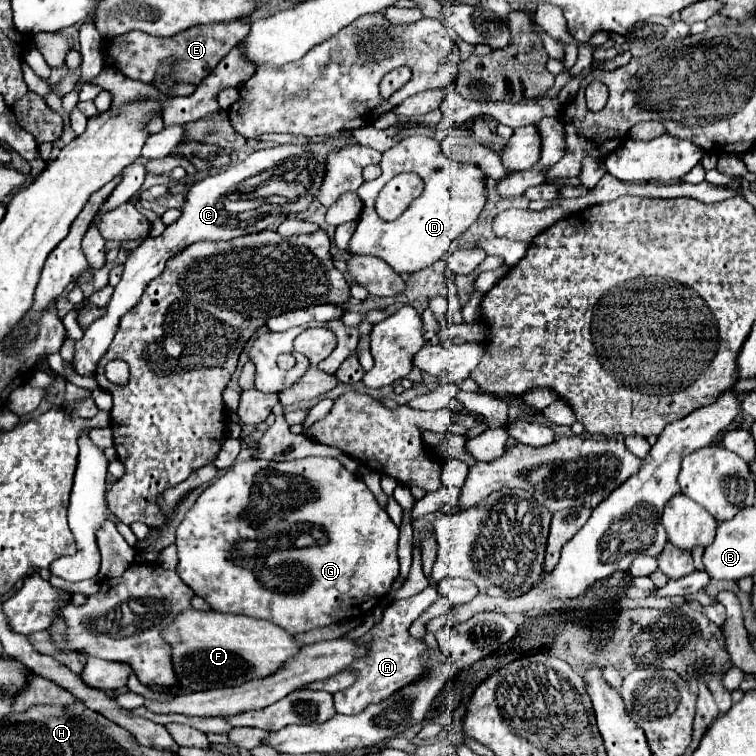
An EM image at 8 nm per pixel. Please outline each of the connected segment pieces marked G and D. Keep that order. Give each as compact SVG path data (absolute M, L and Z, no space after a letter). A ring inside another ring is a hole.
M304 457L304 459L294 459L294 461L268 461L268 459L248 459L242 463L234 463L226 473L212 483L204 493L198 497L198 501L192 505L192 509L186 513L184 521L176 529L176 547L178 547L178 567L176 573L180 579L192 587L192 591L202 597L214 611L218 613L240 613L256 619L266 619L282 629L290 631L292 635L310 631L316 627L324 627L336 621L346 621L346 619L358 619L364 617L372 607L376 607L386 593L390 591L394 579L398 577L398 527L392 523L388 513L378 505L370 489L364 485L364 481L346 471L340 461L332 457ZM300 525L300 531L308 533L308 547L268 547L268 539L276 537L278 541L284 535L296 533L296 527Z
M410 135L384 151L382 175L374 181L364 181L356 191L362 199L362 215L356 233L350 239L350 253L372 255L386 261L400 275L420 271L446 255L452 241L458 239L478 219L488 201L486 175L476 163L452 161L444 155L440 141L426 135ZM398 173L416 173L424 181L422 195L392 223L382 221L374 211L374 201L382 187Z

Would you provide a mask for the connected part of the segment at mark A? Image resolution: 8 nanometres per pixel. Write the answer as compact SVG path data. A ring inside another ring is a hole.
M428 585L422 593L410 597L410 599L400 599L390 603L390 607L384 611L384 617L380 623L376 623L368 635L364 635L362 639L368 645L368 655L364 659L360 659L360 663L354 663L350 669L358 671L358 679L352 687L338 691L333 695L334 706L337 713L344 715L352 715L362 711L368 703L380 703L386 697L390 697L394 691L402 689L404 685L416 681L422 673L422 655L428 649L428 645L424 645L422 641L416 641L408 635L408 627L412 625L412 621L416 617L420 617L434 601L438 599L438 587L436 585Z

